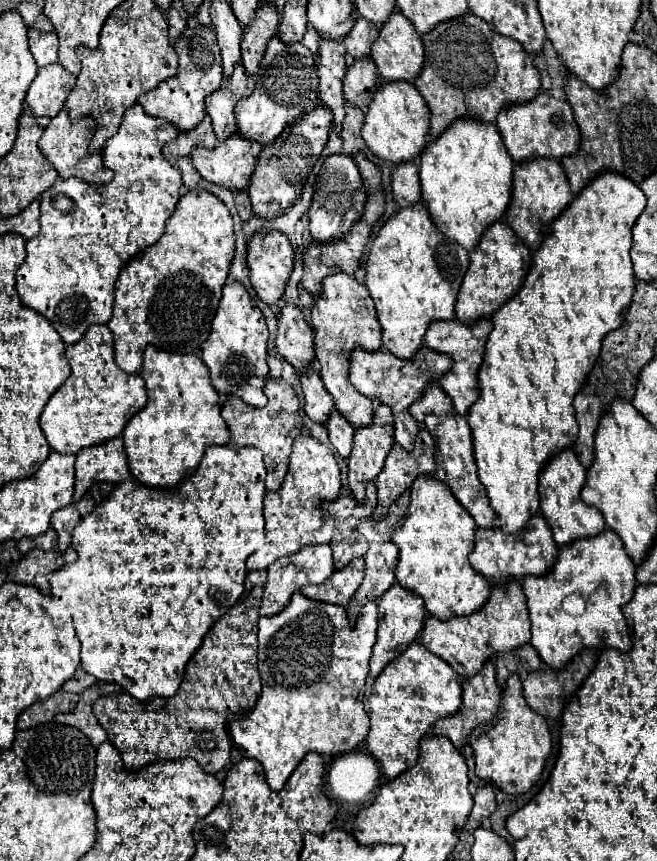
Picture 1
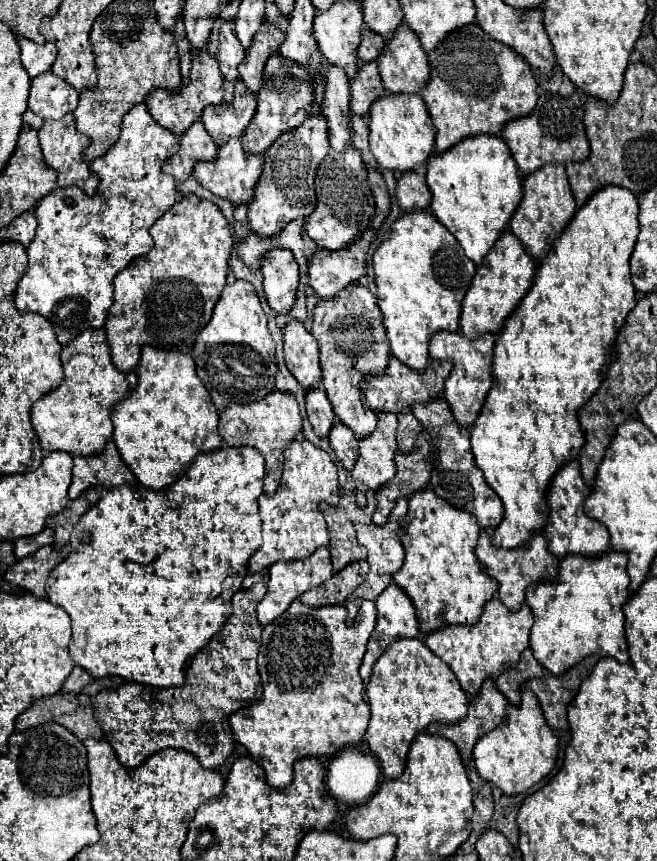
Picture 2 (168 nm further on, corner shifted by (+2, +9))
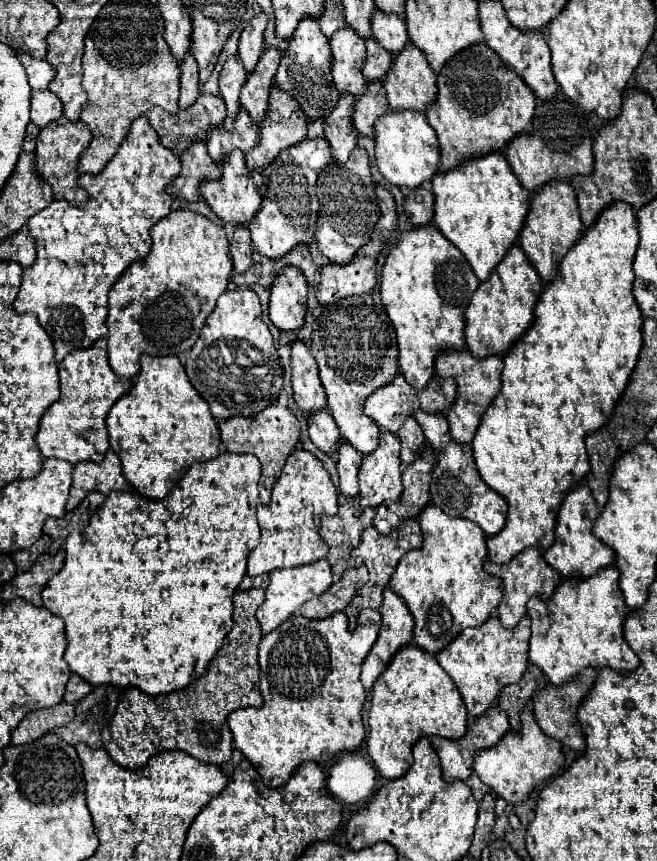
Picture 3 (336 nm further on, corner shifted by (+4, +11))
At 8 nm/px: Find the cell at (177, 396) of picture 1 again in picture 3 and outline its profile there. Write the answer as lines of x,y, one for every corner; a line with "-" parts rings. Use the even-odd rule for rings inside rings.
140,357
140,373
130,393
120,397
106,417
110,447
122,461
126,481
148,499
162,499
194,461
220,455
220,433
210,407
190,385
178,357

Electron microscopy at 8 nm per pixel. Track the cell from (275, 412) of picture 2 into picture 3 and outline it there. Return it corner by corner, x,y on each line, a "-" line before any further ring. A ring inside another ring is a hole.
270,405
256,417
232,417
228,421
220,423
220,439
230,453
252,453
262,463
262,477
260,477
260,501
264,505
270,503
272,487
278,481
284,461
288,455
298,447
300,437
300,423
292,415
290,409
280,405

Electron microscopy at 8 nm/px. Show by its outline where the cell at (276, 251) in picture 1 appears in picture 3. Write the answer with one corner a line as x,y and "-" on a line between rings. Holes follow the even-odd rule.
286,267
270,289
270,321
284,333
304,327
308,283
298,267

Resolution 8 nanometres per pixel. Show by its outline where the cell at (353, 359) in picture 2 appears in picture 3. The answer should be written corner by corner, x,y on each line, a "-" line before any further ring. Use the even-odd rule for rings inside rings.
366,293
362,297
346,297
342,301
336,301
334,305
326,305
318,317
316,327
318,329
314,329
312,339
310,339
310,349
318,363
320,381
328,395
328,411
334,417
334,421
342,433
342,439
346,443
350,443
362,455
370,455
378,447
380,427
370,417
366,417
362,405
368,395
372,395
382,385
388,385
398,373
398,343
396,343
396,333
394,333
392,321
388,321
386,313
380,311
380,307
376,311
376,303
374,303
372,295

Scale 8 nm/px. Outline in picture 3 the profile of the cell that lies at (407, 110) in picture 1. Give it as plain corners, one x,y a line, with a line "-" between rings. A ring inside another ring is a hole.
390,111
388,115
380,117
376,121
376,163
380,173
388,179
388,183
396,185
396,187
408,187
408,189
416,189
420,187
424,181
430,181
440,167
440,145
436,139
434,129
428,125
424,113
418,111

